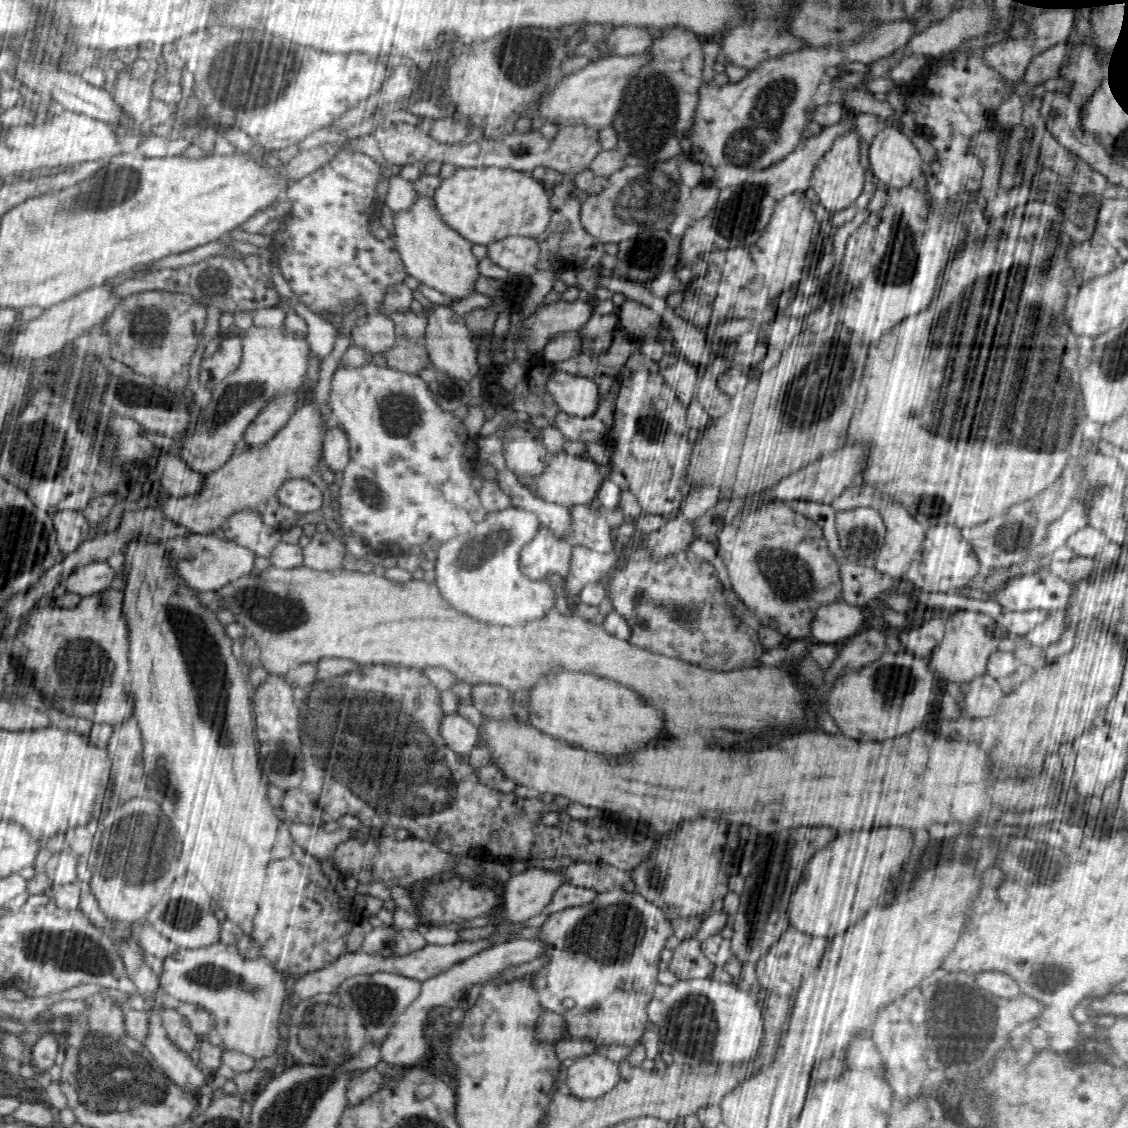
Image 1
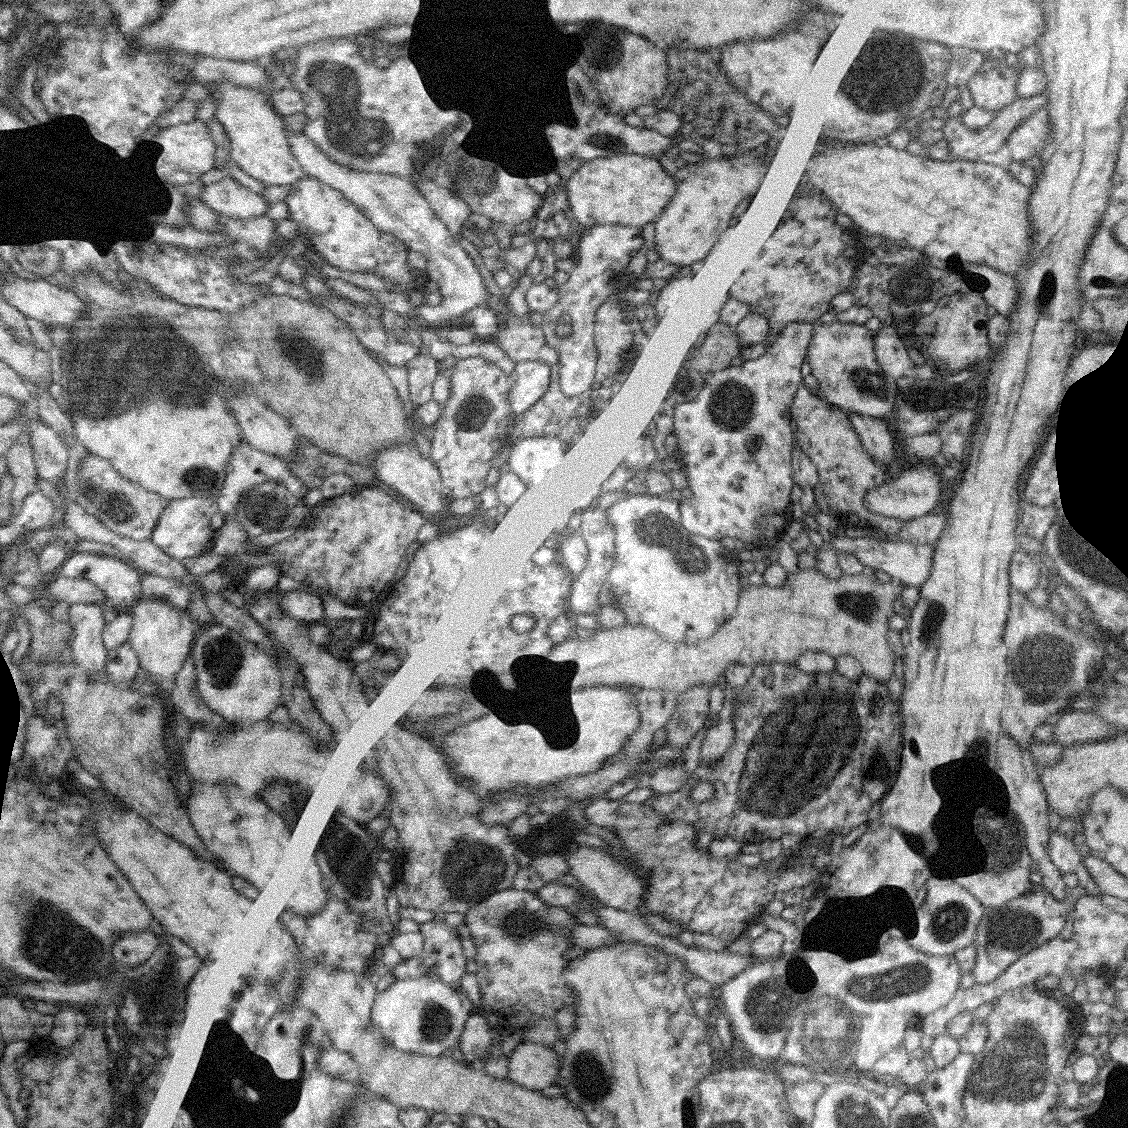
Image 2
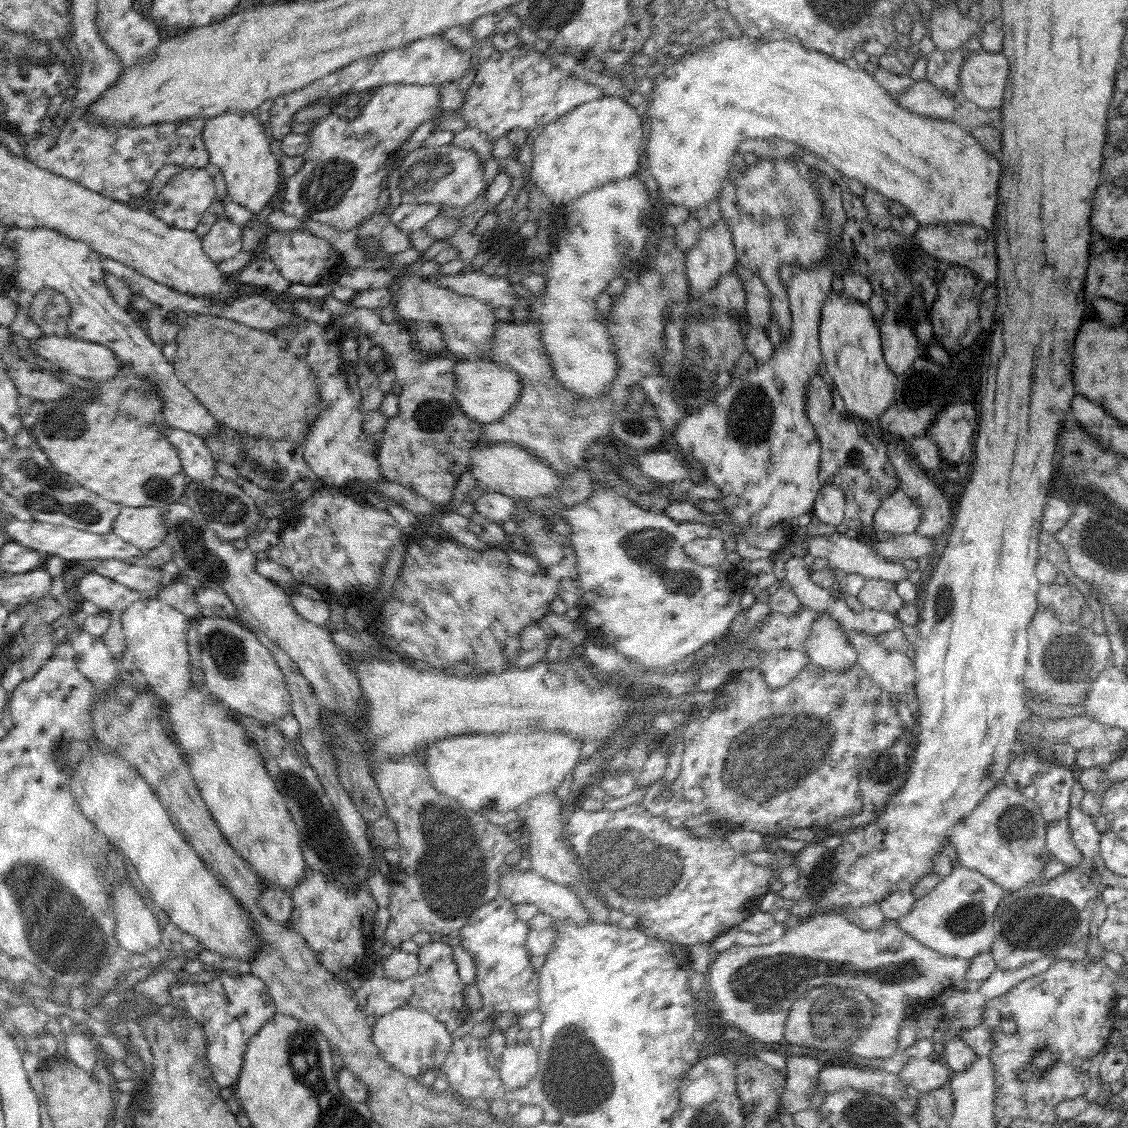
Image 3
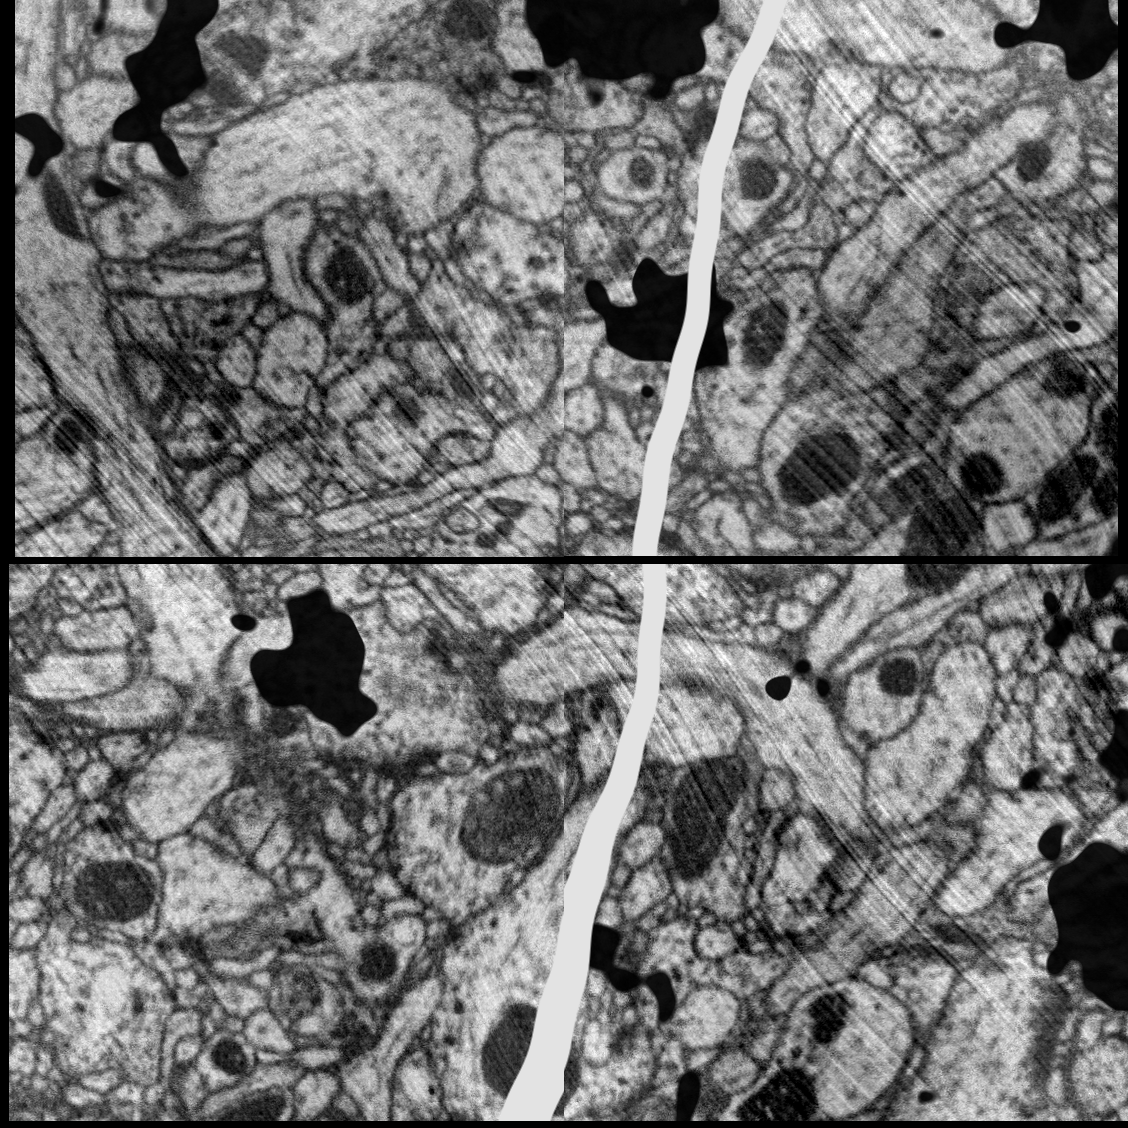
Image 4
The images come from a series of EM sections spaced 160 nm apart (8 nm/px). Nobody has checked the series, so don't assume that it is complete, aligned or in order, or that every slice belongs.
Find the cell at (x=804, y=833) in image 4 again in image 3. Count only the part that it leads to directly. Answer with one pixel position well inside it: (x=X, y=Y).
(x=337, y=924)

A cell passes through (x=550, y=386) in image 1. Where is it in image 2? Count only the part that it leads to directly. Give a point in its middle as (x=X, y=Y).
(x=530, y=382)

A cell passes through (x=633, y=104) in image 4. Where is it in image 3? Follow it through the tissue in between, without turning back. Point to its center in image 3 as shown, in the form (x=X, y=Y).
(x=509, y=90)

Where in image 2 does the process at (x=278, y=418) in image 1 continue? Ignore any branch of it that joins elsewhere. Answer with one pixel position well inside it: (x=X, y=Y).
(x=875, y=437)

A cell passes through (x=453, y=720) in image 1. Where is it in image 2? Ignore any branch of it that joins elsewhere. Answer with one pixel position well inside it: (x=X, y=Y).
(x=717, y=742)

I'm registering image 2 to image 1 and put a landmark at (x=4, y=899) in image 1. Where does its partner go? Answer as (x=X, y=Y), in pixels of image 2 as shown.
(x=1123, y=904)

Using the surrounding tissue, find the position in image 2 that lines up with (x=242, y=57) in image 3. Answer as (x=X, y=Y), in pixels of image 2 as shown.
(x=242, y=5)

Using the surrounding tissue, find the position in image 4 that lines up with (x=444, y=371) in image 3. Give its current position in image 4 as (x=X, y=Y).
(x=593, y=389)

